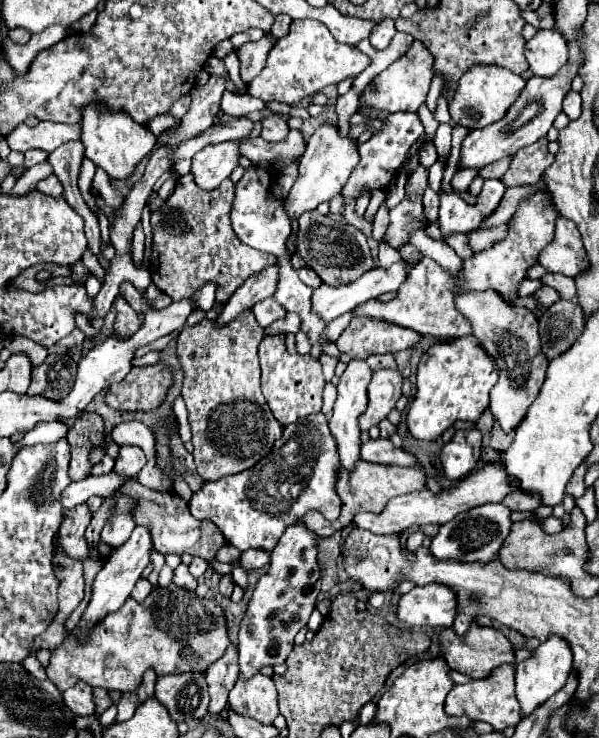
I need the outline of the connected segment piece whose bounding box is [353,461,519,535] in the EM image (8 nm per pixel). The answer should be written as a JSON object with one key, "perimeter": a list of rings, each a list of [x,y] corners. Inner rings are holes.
{"perimeter":[[[489,461],[489,463],[483,463],[477,471],[473,471],[471,475],[467,475],[465,479],[461,479],[459,483],[455,483],[449,489],[443,489],[439,493],[421,489],[421,491],[393,497],[381,513],[357,513],[353,523],[355,523],[355,527],[367,529],[375,535],[403,533],[411,525],[443,525],[443,523],[451,521],[453,517],[457,517],[459,513],[465,513],[473,507],[479,507],[485,503],[501,503],[505,499],[505,495],[509,495],[513,491],[519,491],[519,485],[517,485],[517,481],[513,481],[513,477],[505,475],[503,463]]]}

